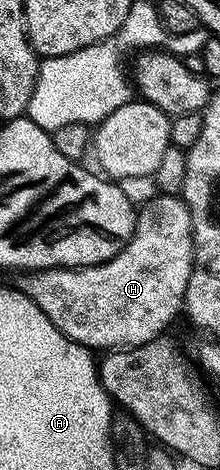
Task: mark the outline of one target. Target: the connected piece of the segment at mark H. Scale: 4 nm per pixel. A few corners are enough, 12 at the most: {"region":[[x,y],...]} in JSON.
{"region":[[155,193],[109,261],[18,276],[82,347],[145,345],[184,310],[191,214]]}

